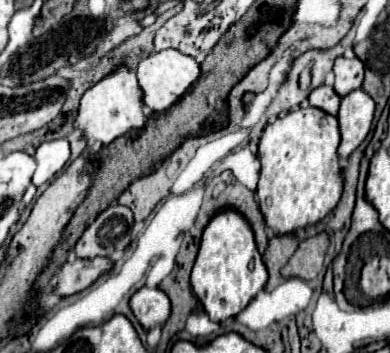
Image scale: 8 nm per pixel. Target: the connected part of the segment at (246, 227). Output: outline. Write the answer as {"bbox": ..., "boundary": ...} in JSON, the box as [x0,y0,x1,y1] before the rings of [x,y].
{"bbox":[192,208,268,322],"boundary":[[[236,208],[220,210],[210,218],[208,226],[202,232],[196,264],[192,268],[192,290],[202,302],[204,310],[214,322],[222,322],[226,318],[242,312],[248,302],[266,286],[268,270],[262,260],[262,254],[256,248],[254,230],[246,216]]]}

